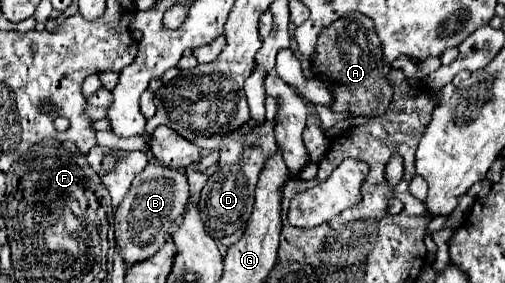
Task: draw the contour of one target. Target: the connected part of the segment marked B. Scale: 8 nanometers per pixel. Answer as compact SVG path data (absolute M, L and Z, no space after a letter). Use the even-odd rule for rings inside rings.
M149 161L147 167L135 175L127 199L117 211L117 239L125 257L125 265L133 265L151 257L167 239L167 229L173 219L183 211L189 197L187 175L179 169L165 169L157 161Z

